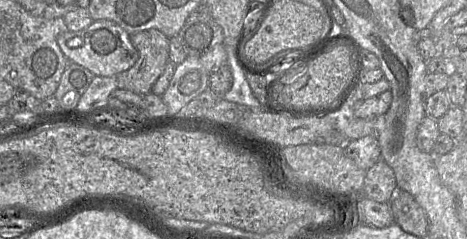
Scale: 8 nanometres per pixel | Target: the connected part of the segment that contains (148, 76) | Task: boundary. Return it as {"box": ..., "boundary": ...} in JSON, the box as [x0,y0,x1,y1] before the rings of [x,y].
{"box":[115,29,169,95],"boundary":[[[148,29],[131,34],[131,42],[139,57],[132,67],[115,76],[117,88],[146,95],[169,60],[169,38],[157,29]]]}

